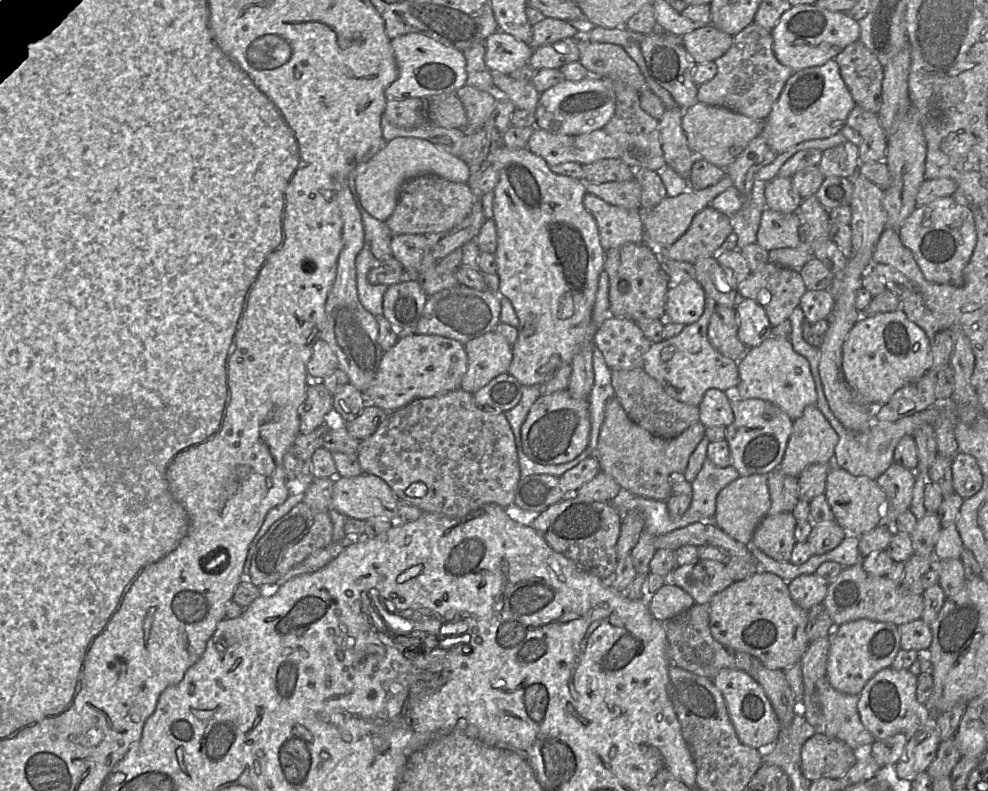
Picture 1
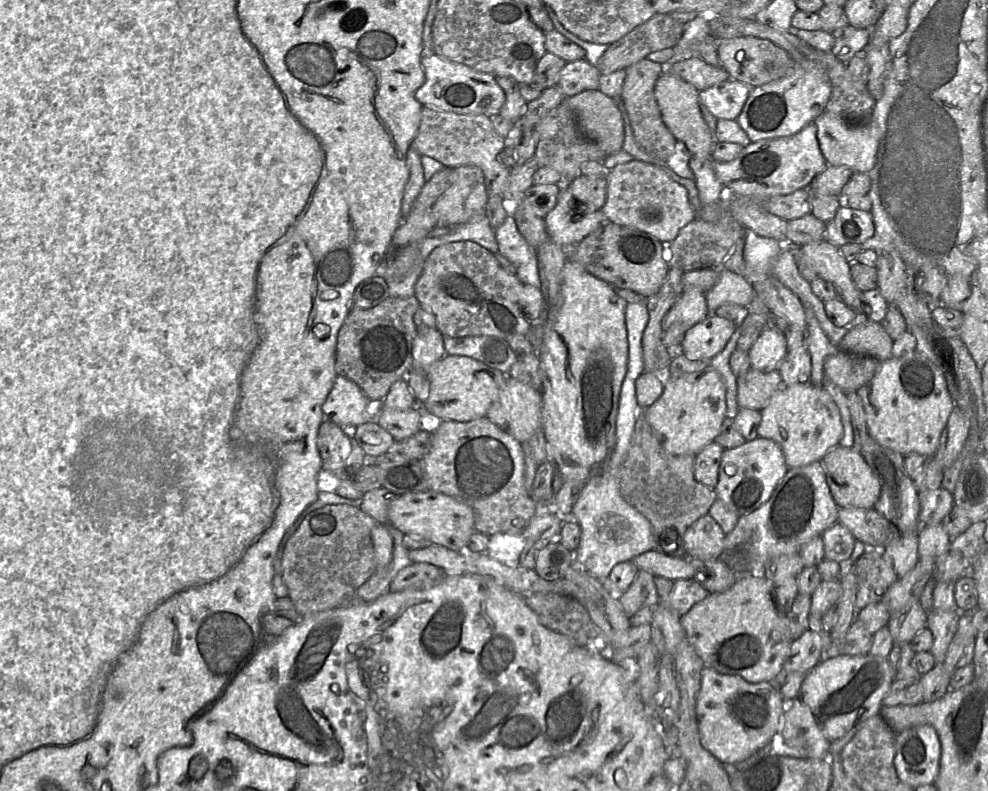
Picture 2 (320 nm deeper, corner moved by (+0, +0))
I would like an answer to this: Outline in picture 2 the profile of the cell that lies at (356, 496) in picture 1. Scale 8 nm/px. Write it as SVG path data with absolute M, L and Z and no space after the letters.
M434 491L397 495L389 505L388 515L390 525L403 534L418 535L463 555L479 554L468 548L469 539L476 532L473 509L455 498Z

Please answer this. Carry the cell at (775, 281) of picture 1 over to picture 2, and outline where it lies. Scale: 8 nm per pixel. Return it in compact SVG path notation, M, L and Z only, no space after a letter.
M807 347L788 350L778 370L785 386L811 383L812 363Z

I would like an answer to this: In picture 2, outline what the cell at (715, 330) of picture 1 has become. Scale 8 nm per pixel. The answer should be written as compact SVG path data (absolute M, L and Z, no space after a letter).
M750 368L736 378L739 408L761 411L772 396L785 387L779 370L761 372Z

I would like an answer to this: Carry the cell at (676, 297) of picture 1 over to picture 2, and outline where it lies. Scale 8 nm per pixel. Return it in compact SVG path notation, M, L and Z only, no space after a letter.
M709 314L686 332L681 353L689 360L711 361L724 350L735 331L730 320Z

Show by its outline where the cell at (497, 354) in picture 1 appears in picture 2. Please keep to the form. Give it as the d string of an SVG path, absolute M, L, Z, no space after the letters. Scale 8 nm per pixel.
M507 376L486 417L520 443L527 443L542 429L541 392Z

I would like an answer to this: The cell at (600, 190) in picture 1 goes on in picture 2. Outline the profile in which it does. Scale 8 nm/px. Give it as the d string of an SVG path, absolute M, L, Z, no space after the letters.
M633 160L615 166L607 178L606 202L601 212L611 223L638 229L666 245L696 218L688 190L672 179L664 168Z

